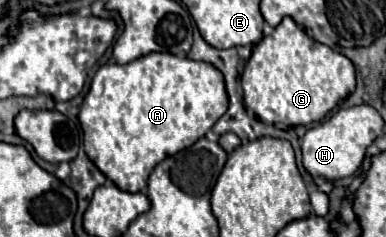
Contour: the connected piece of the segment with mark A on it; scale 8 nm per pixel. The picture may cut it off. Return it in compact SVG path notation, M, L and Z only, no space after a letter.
M150 53L128 65L102 65L92 77L90 91L78 113L78 121L84 131L84 151L90 161L110 181L114 181L116 187L128 193L144 193L146 179L154 165L202 139L206 131L212 129L212 125L226 113L226 99L224 77L210 63L180 59L172 53Z

